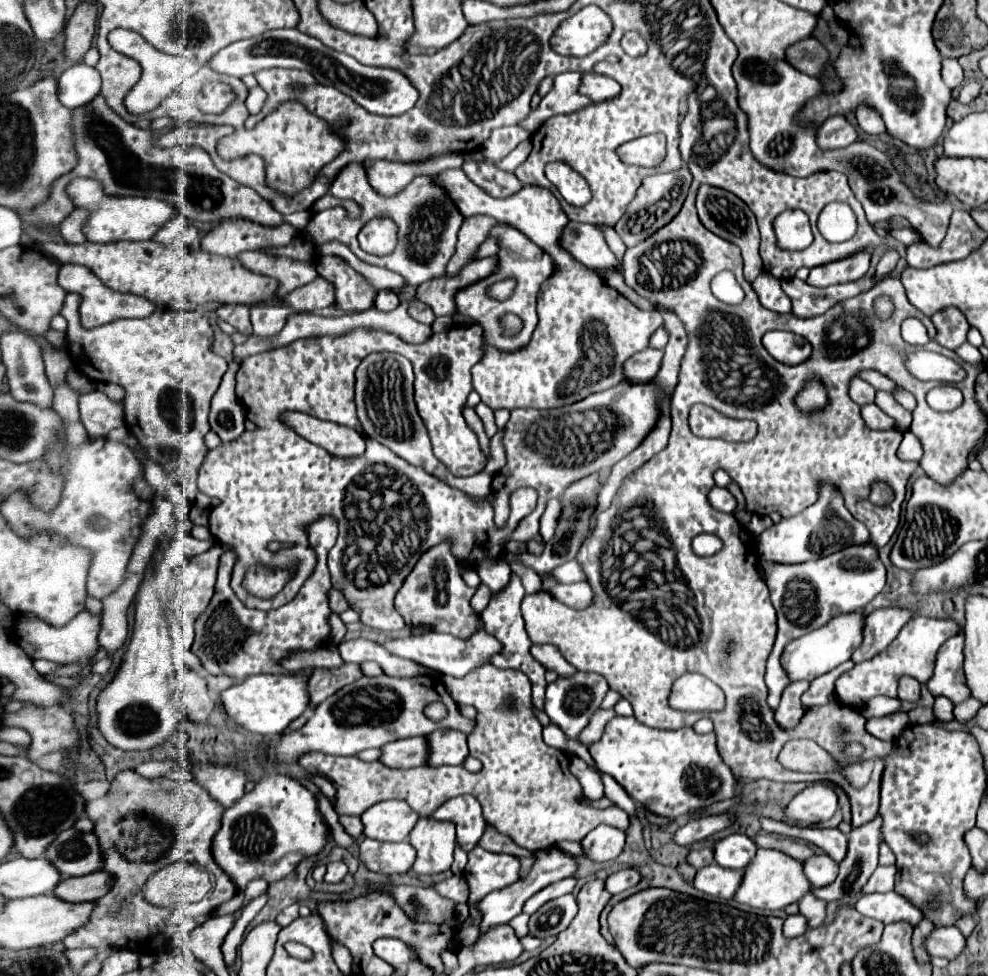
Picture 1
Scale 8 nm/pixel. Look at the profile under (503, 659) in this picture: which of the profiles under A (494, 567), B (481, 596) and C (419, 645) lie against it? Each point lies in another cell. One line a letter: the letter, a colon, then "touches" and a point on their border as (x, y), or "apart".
A: touches (505, 587)
B: touches (487, 605)
C: touches (497, 640)

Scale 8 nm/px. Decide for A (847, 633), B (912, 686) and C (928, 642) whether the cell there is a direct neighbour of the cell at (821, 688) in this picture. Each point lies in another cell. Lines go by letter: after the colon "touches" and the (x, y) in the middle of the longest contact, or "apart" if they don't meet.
A: touches (830, 670)
B: apart
C: touches (838, 677)

